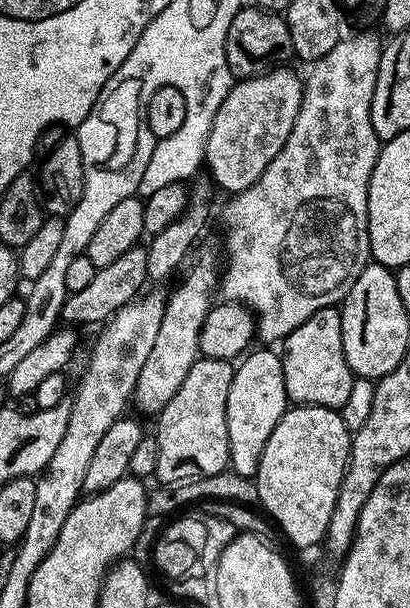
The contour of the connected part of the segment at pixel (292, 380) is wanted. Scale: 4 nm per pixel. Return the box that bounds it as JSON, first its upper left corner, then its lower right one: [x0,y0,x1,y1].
[281,307,354,409]

